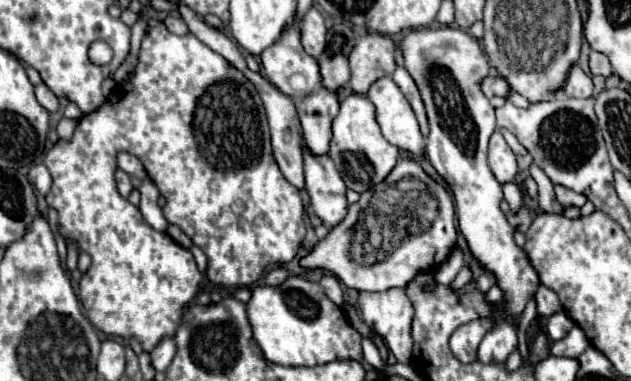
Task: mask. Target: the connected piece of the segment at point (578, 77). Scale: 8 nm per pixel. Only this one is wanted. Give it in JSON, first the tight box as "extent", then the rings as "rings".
{"extent":[557,64,593,98],"rings":[[[571,64],[567,72],[567,82],[557,94],[567,94],[573,98],[591,98],[593,96],[593,80],[579,68],[579,64]]]}

